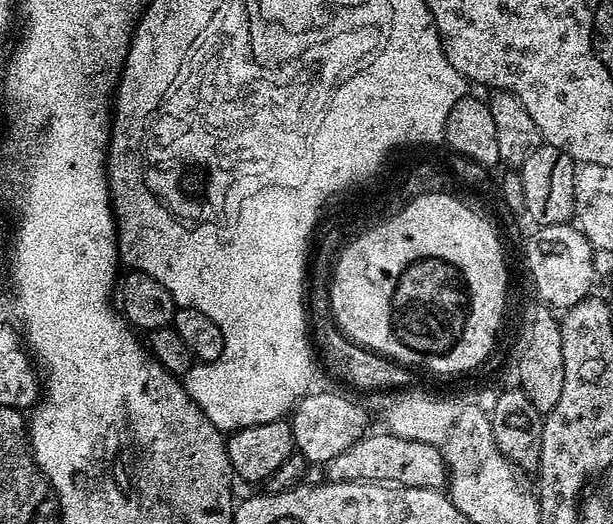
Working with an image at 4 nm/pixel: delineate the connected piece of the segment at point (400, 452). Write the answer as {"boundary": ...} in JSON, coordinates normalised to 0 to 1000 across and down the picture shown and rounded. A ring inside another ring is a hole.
{"boundary":[[[635,826],[599,828],[573,849],[558,868],[550,868],[535,885],[535,906],[545,918],[582,918],[586,922],[622,922],[651,929],[729,927],[731,901],[721,882],[721,868],[701,845],[666,842]]]}

